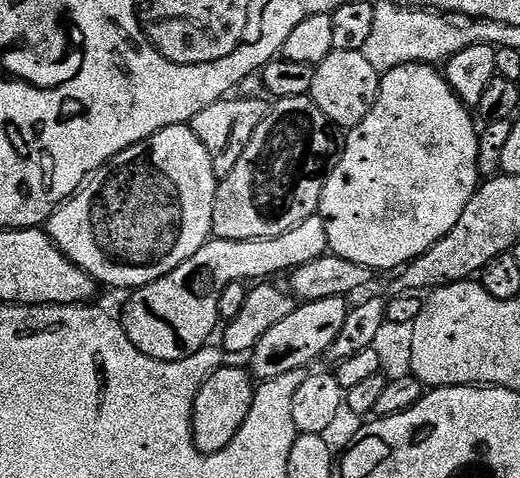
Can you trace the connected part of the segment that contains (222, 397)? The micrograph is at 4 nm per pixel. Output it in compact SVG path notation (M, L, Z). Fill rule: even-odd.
M223 366L216 369L195 395L192 430L199 453L209 454L224 450L232 442L232 438L236 438L236 434L247 427L249 420L246 419L254 408L255 381L251 373L245 367L242 368Z

